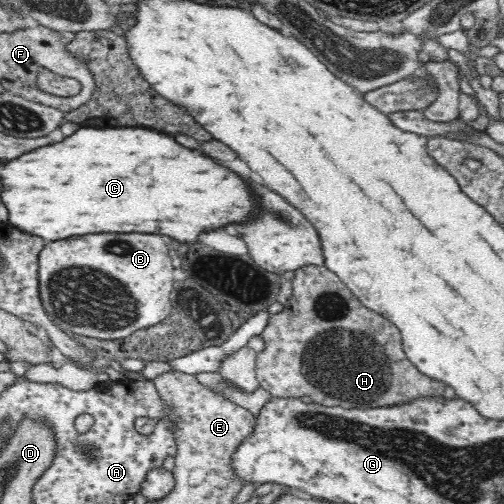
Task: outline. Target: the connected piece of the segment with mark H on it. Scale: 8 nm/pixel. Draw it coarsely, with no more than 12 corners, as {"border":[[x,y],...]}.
{"border":[[326,265],[295,271],[257,354],[272,396],[347,409],[442,396]]}

